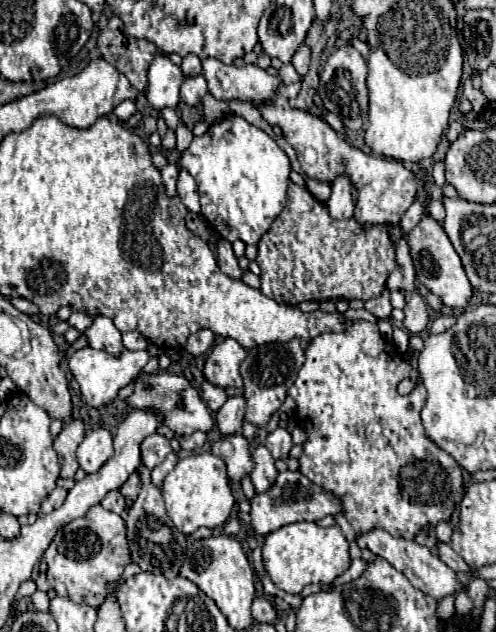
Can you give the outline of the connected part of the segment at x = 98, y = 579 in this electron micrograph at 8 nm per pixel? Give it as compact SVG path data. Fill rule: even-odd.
M100 504L92 506L84 518L72 520L58 530L44 552L44 562L48 564L46 578L58 596L98 608L106 600L110 586L120 580L124 566L130 564L126 524L118 514L108 512Z

